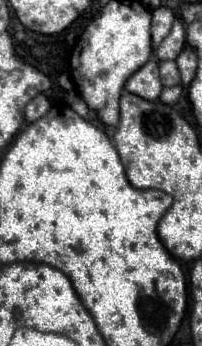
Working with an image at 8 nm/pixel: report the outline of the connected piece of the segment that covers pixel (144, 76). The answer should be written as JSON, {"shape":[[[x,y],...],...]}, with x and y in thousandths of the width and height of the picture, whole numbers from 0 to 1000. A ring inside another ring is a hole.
{"shape":[[[762,165],[634,228],[624,263],[663,269],[663,275],[703,275],[703,286],[782,292],[782,280],[802,269],[802,240],[792,240],[792,217],[782,217],[782,176]]]}

